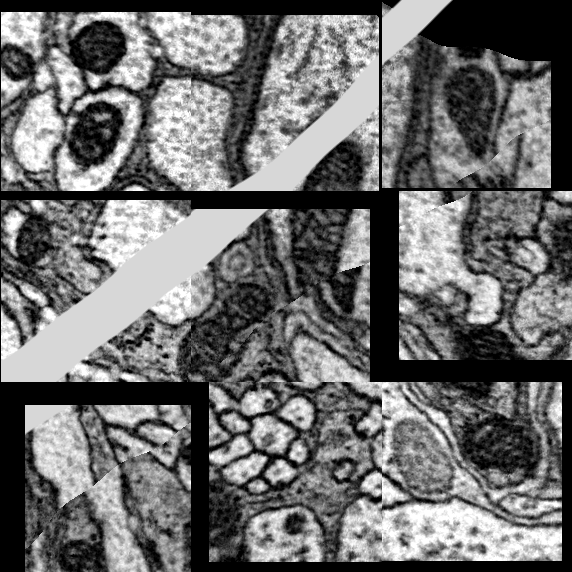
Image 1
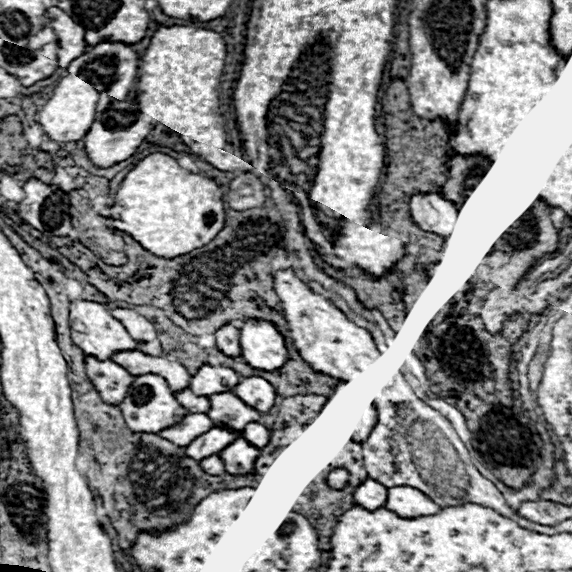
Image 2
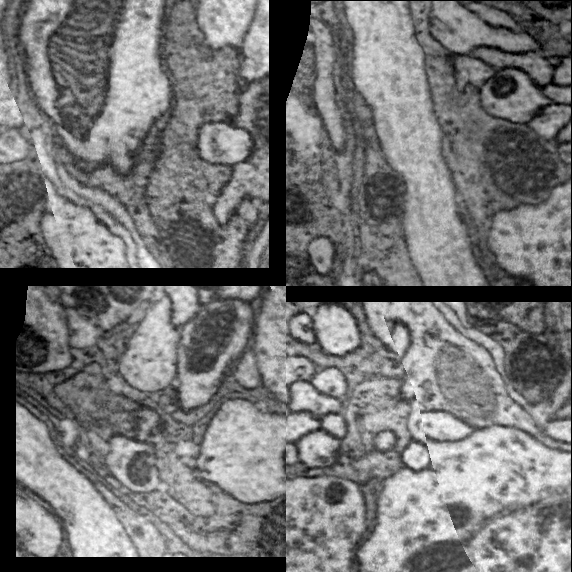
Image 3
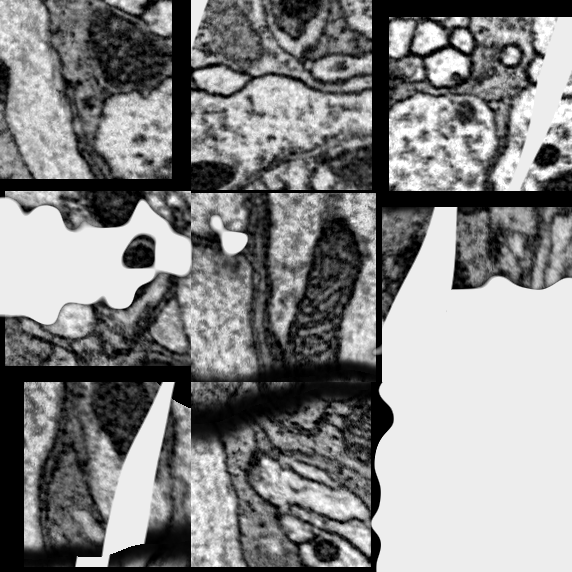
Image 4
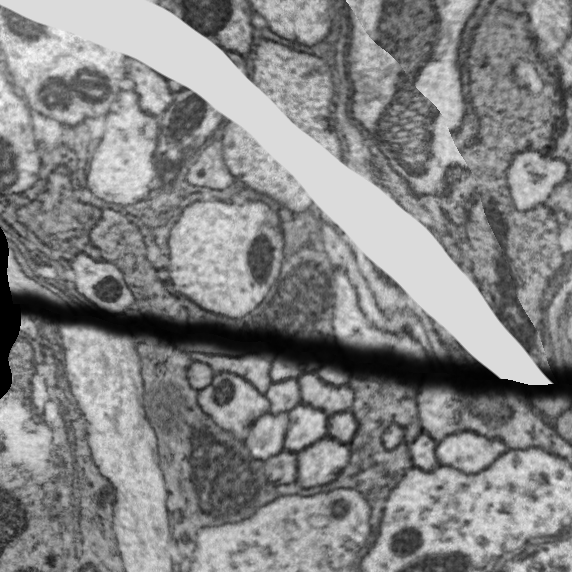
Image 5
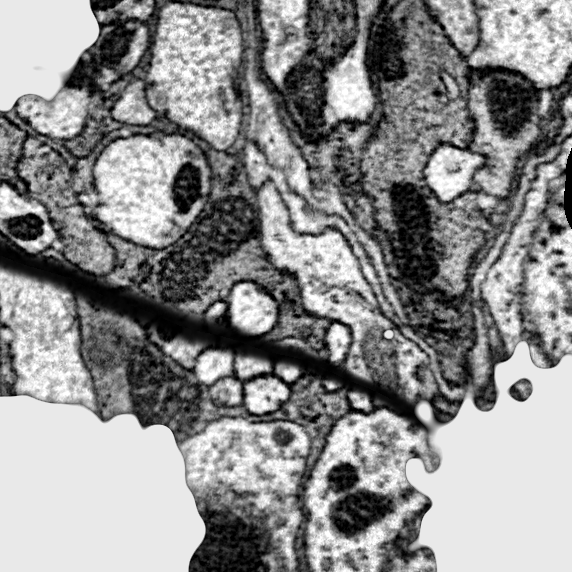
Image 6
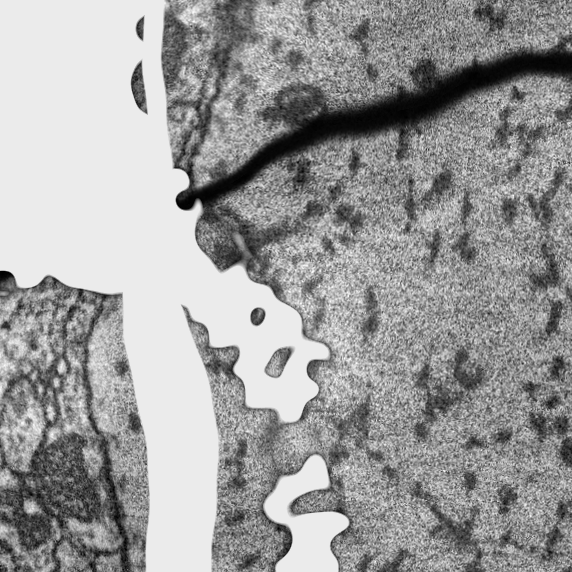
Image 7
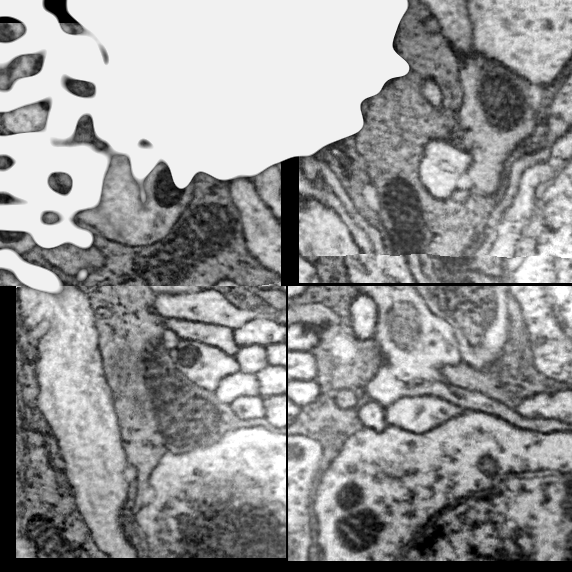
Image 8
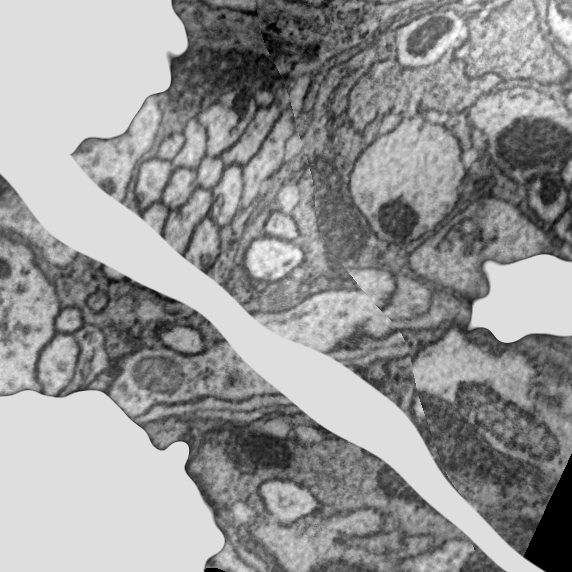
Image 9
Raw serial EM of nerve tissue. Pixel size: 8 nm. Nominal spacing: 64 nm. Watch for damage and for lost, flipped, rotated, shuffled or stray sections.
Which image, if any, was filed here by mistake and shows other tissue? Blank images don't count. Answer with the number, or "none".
7

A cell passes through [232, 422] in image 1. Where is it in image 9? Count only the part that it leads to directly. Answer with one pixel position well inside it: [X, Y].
[209, 172]

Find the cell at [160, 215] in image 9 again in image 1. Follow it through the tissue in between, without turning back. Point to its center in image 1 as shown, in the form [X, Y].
[298, 450]

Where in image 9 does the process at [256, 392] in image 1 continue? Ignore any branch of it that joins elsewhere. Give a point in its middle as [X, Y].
[226, 198]

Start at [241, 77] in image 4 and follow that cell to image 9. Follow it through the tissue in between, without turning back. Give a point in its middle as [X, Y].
[56, 363]

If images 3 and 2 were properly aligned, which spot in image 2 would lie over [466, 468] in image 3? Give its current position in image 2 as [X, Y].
[439, 544]

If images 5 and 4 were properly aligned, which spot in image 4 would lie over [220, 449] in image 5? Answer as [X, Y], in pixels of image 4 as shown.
[117, 21]

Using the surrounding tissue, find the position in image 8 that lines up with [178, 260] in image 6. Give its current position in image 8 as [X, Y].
[161, 260]

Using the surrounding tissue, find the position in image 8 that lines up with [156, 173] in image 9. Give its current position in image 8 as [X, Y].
[277, 407]

